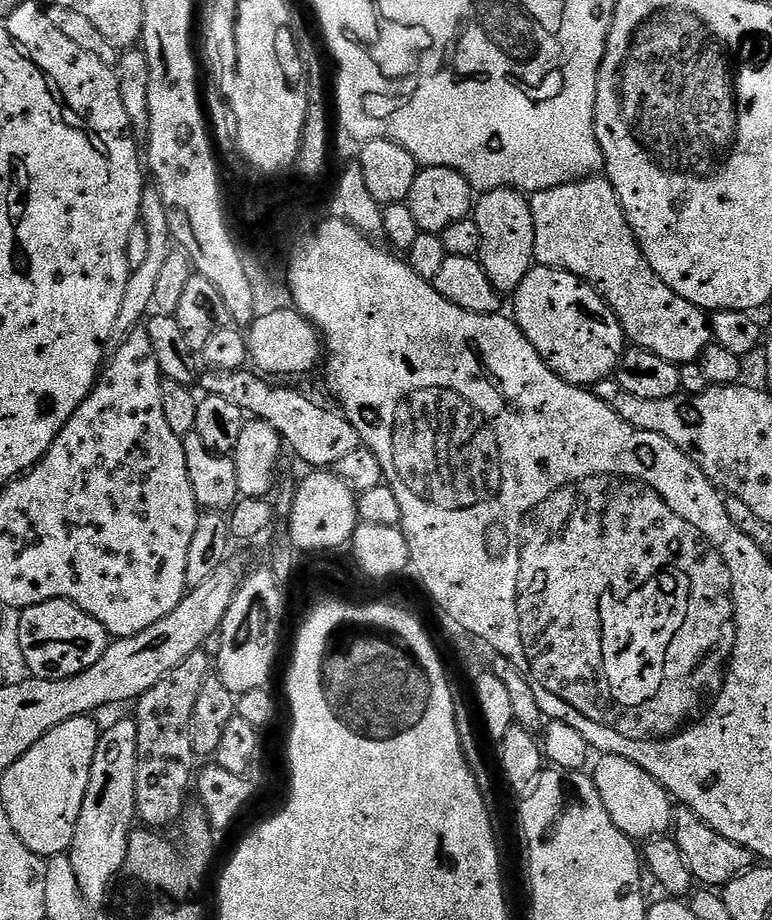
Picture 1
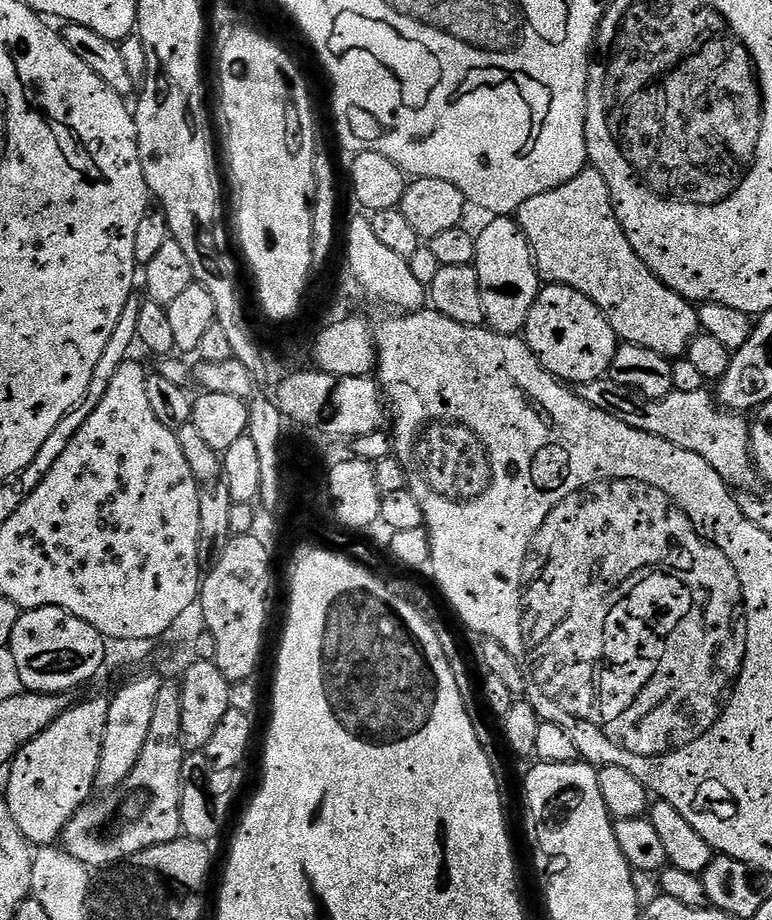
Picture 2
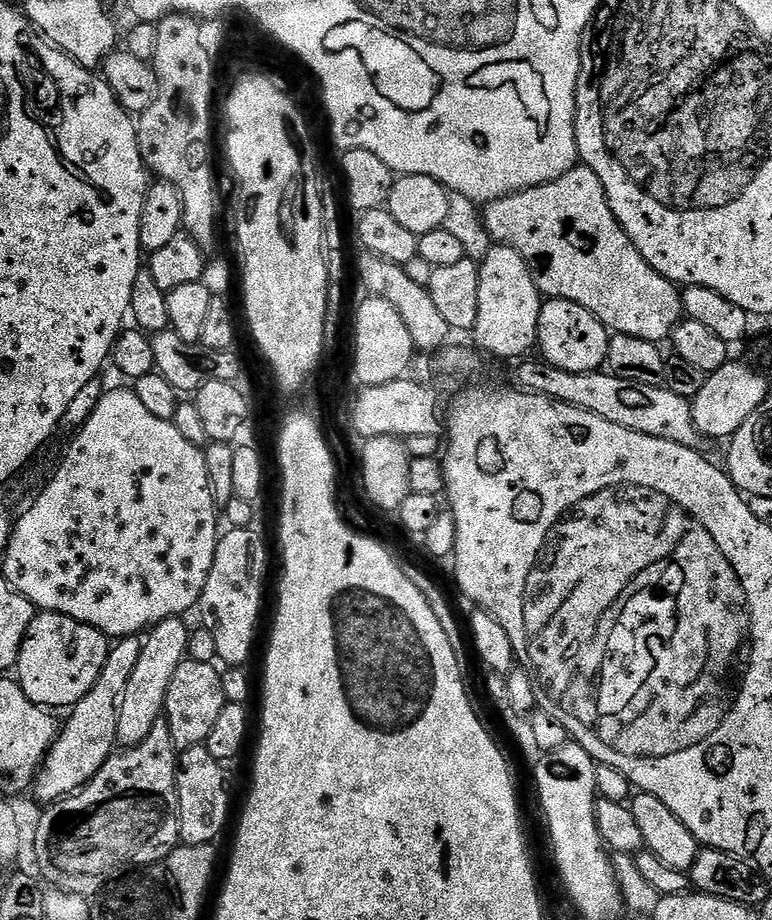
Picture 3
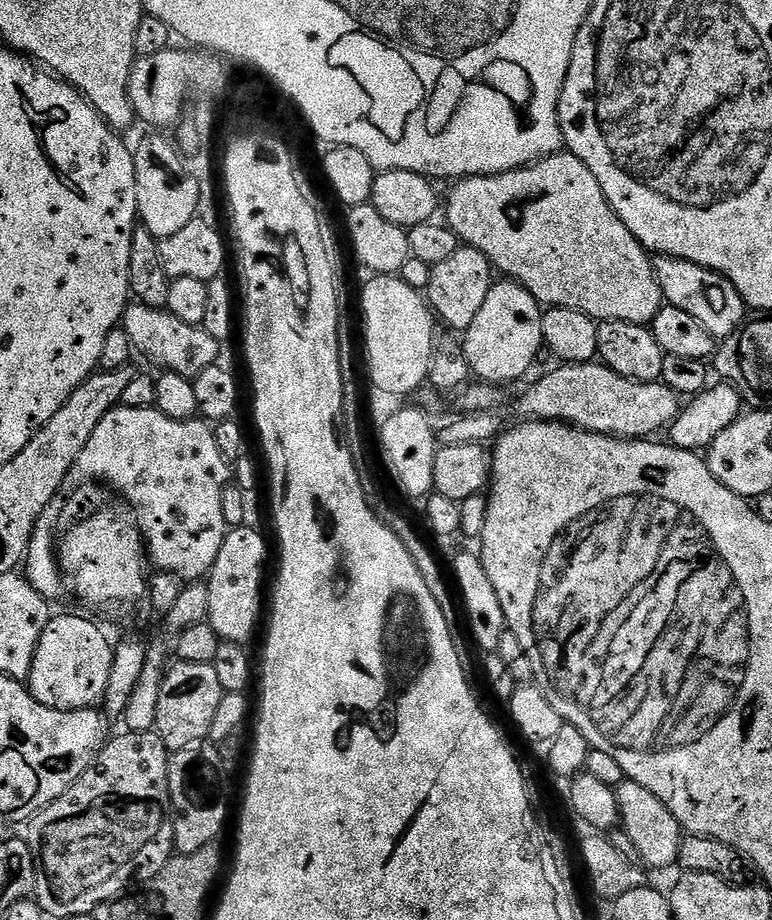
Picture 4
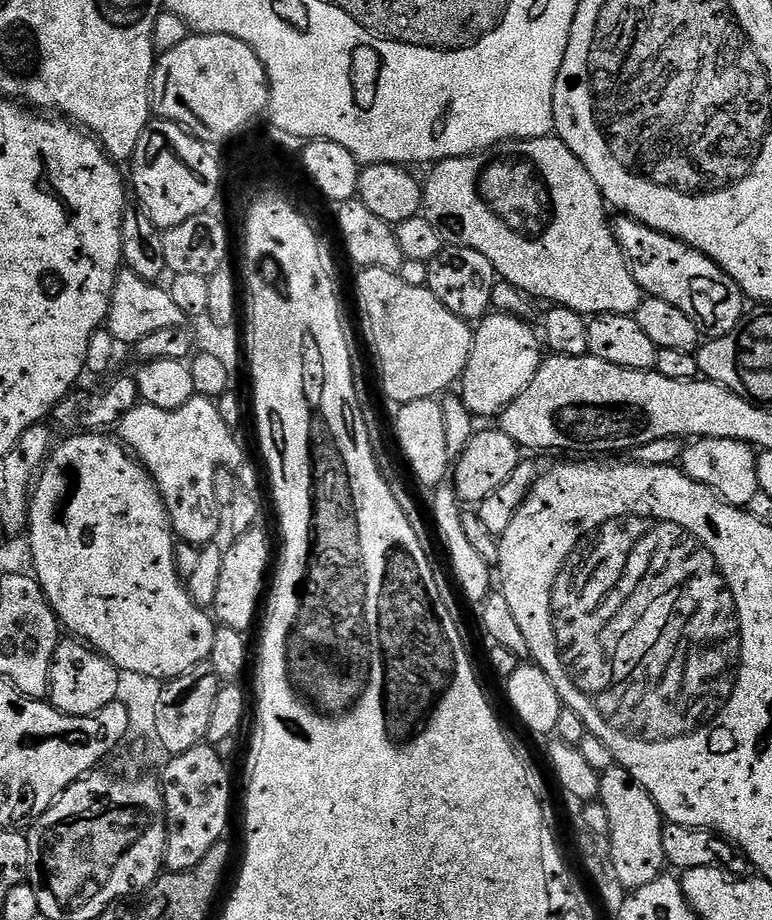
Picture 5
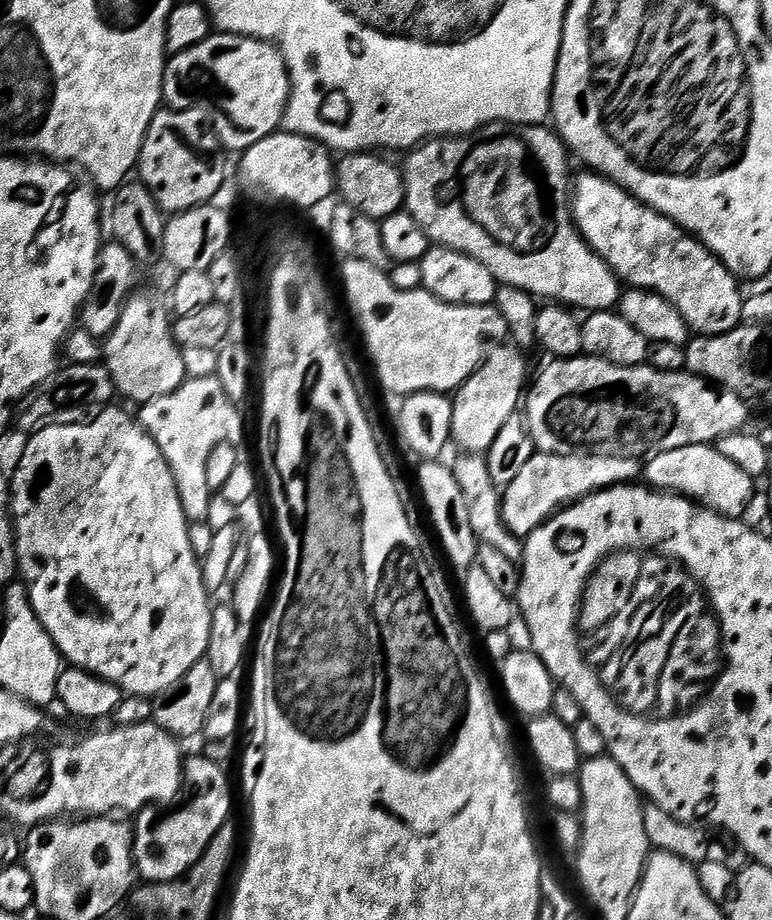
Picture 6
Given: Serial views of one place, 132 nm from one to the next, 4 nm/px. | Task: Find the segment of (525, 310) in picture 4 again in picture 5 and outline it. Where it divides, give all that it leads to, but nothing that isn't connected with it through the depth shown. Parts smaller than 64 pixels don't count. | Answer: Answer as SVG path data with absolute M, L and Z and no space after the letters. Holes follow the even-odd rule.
M493 311L475 325L468 361L458 384L459 395L473 417L499 417L505 407L514 403L526 386L530 386L534 374L540 369L542 344L537 329L535 332L527 323L527 319L519 316Z

